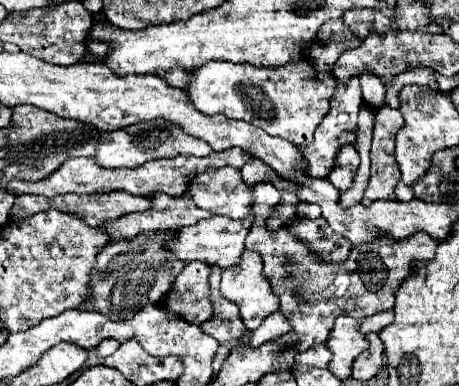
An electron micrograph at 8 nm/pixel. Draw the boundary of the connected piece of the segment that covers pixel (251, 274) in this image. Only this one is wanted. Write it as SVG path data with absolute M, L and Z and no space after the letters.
M247 250L243 254L239 266L223 270L221 292L223 292L225 298L229 298L231 302L235 302L239 306L243 322L245 322L247 328L257 328L269 314L279 310L279 296L273 292L271 282L267 278L267 274L263 272L263 258L253 250Z

